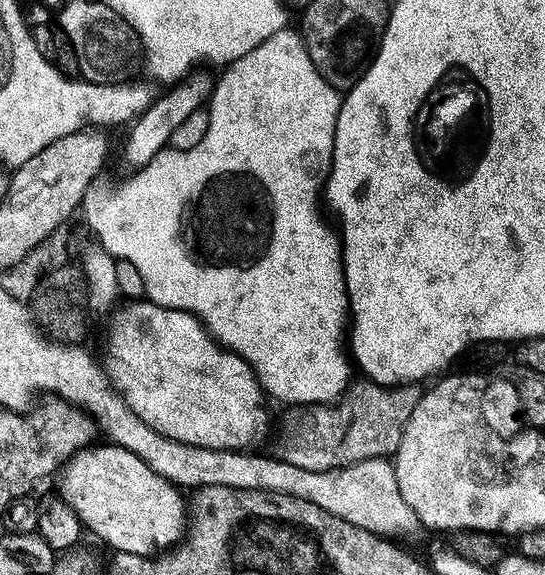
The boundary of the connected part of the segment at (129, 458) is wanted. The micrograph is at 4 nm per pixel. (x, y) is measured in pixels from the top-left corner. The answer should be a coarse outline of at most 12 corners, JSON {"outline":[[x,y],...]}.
{"outline":[[124,447],[81,449],[58,494],[104,543],[186,535],[181,488]]}

